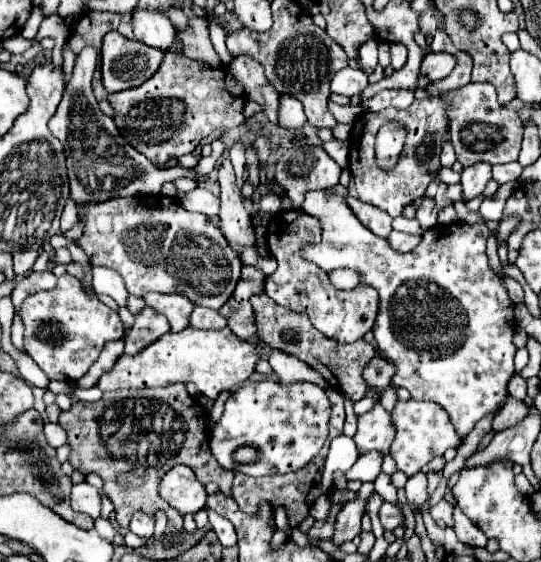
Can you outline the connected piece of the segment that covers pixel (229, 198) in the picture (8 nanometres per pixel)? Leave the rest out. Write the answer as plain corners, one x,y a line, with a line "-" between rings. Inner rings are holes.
227,157
221,159
217,175
219,175
219,185
221,185
221,211
219,211
221,231
227,237
229,245
237,253
241,253
243,247
255,243
253,223
251,223
249,213
241,205
241,193
235,183
233,165

